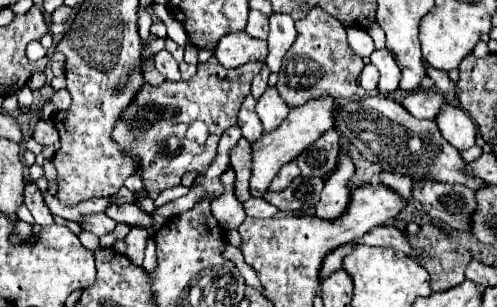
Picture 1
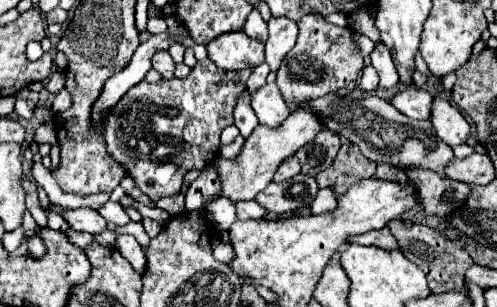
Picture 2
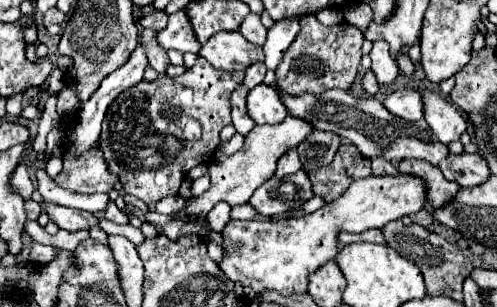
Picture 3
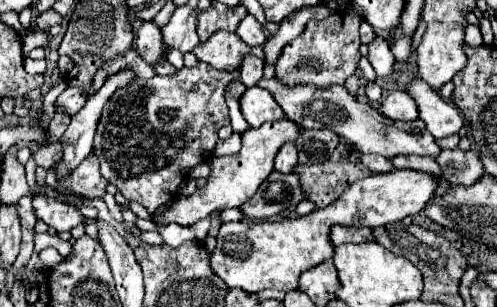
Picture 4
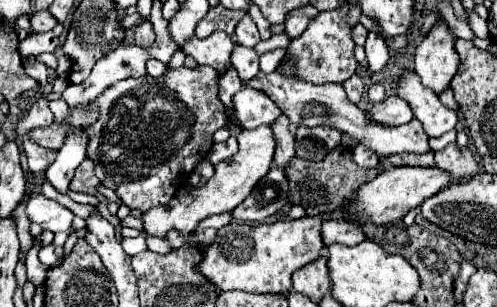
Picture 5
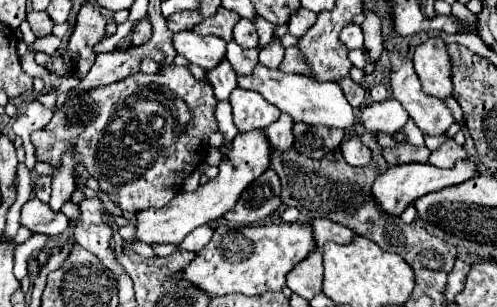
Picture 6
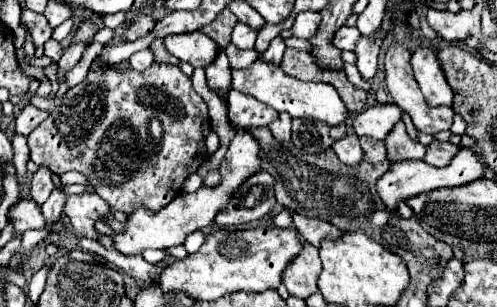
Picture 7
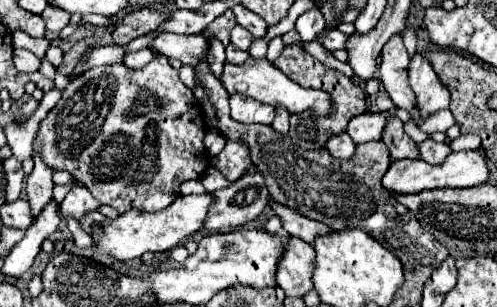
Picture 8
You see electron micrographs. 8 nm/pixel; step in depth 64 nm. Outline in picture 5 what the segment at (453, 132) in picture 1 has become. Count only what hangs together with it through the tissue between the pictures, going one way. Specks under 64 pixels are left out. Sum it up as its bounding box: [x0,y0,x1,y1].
[396,72,458,136]

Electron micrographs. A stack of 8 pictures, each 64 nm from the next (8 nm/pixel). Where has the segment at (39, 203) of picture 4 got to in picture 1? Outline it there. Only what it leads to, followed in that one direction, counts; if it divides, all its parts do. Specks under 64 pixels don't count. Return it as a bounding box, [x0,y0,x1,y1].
[80,214,116,236]

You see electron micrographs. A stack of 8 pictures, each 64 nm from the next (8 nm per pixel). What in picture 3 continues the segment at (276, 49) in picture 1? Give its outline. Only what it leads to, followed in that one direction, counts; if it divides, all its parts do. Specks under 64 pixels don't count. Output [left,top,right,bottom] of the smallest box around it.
[264,20,300,70]

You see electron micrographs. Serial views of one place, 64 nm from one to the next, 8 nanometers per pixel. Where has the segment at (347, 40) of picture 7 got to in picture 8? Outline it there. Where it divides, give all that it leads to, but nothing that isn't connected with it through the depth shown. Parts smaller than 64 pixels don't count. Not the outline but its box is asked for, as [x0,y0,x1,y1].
[316,30,348,52]

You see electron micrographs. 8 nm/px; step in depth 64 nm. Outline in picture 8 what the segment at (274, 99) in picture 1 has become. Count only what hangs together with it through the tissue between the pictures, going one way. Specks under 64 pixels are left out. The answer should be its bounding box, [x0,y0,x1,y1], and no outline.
[230,96,276,124]

